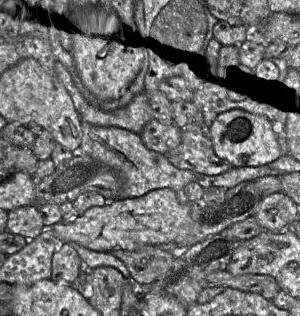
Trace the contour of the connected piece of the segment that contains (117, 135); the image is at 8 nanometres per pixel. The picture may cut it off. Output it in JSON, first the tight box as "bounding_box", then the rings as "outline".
{"bounding_box":[78,121,281,203],"outline":[[[82,121],[81,132],[82,137],[78,152],[91,156],[118,174],[121,187],[117,199],[141,197],[152,190],[170,188],[177,193],[180,202],[186,203],[188,201],[184,188],[192,181],[198,182],[204,189],[211,186],[228,189],[241,182],[254,181],[266,175],[281,174],[269,165],[265,165],[232,167],[222,174],[206,175],[175,167],[170,163],[166,155],[148,149],[144,145],[140,134],[129,130],[119,127],[100,127]]]}

